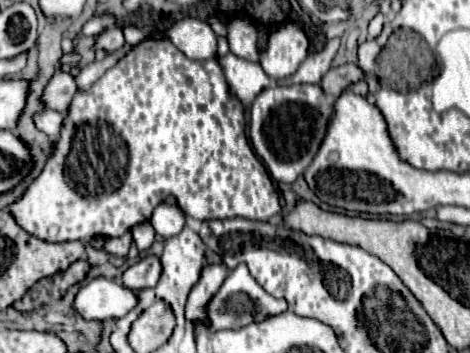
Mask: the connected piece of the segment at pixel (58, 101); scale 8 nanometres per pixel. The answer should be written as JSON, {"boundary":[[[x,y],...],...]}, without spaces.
{"boundary":[[[56,69],[54,79],[50,81],[50,85],[44,91],[44,103],[48,109],[54,111],[66,111],[72,97],[76,93],[76,81],[72,75]]]}

